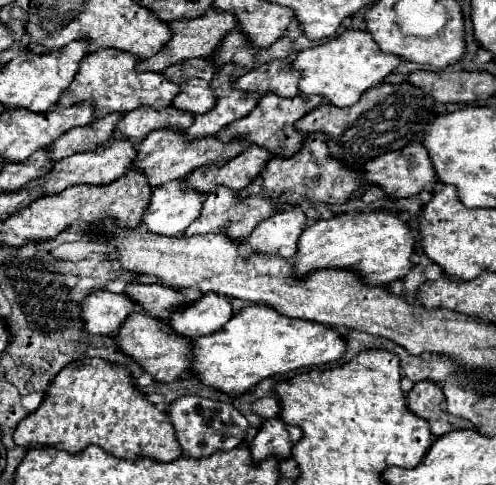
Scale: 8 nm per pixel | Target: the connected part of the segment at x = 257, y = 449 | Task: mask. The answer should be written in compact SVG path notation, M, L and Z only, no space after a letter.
M269 418L263 422L257 436L249 444L251 458L257 460L257 464L269 456L287 460L291 456L291 448L299 442L299 438L301 430L297 426L289 426L279 418Z

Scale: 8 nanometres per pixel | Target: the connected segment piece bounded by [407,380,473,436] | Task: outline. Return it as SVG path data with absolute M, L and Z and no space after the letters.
M417 382L413 390L407 394L407 408L429 422L433 436L443 436L453 430L467 430L473 428L469 420L457 420L455 416L449 416L445 412L445 396L441 396L441 388L431 382Z

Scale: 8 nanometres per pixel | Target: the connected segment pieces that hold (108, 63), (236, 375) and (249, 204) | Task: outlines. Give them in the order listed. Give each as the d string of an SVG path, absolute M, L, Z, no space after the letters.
M97 50L93 54L87 54L81 60L81 66L75 74L75 80L71 86L61 94L57 100L57 106L67 108L73 104L81 104L85 100L91 100L95 106L95 118L103 118L109 112L131 112L141 106L149 106L153 110L167 108L177 96L177 84L169 82L163 74L155 72L137 72L137 58L131 54L123 54L121 50Z
M255 304L233 314L231 320L217 332L193 340L191 370L203 386L211 386L229 396L241 396L267 376L335 362L343 354L345 340L341 340L341 336L327 326L293 320L281 316L269 306Z
M217 188L217 192L211 192L205 202L199 218L183 232L183 236L193 236L193 234L209 234L209 232L221 232L231 240L243 240L253 232L253 228L261 222L267 220L271 214L275 214L275 206L269 198L265 196L247 196L239 198L237 192L229 188Z

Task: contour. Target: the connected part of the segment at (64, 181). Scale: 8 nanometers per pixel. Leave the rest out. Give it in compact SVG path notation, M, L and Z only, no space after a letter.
M107 140L105 144L101 144L101 148L93 152L85 152L85 154L59 160L49 172L49 176L41 182L45 196L59 194L65 188L75 186L75 184L111 184L113 180L117 180L129 170L129 160L133 160L133 148L135 146L129 144L129 140Z

